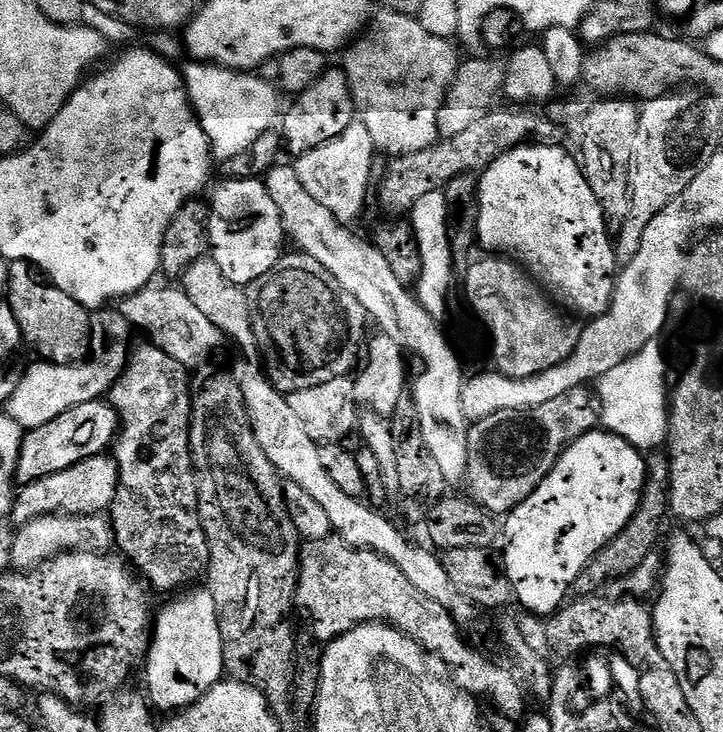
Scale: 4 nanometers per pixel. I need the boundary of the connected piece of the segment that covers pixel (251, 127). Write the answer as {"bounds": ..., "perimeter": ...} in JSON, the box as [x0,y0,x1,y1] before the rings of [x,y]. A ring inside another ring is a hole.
{"bounds":[184,59,281,162],"perimeter":[[[193,59],[187,63],[184,88],[200,119],[202,130],[206,130],[212,143],[212,155],[217,161],[223,162],[243,152],[251,152],[254,142],[258,142],[262,134],[273,131],[275,124],[272,123],[275,120],[277,123],[281,108],[276,97],[277,89],[271,83],[262,80],[259,75],[222,68],[218,64]]]}

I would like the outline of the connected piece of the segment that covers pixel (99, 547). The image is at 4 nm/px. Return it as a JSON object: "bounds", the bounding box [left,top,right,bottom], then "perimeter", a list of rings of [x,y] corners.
{"bounds":[10,513,113,570],"perimeter":[[[52,513],[39,516],[15,529],[16,537],[10,540],[11,567],[16,570],[31,570],[51,556],[62,552],[102,552],[113,547],[111,523],[99,513],[76,516],[70,513]]]}

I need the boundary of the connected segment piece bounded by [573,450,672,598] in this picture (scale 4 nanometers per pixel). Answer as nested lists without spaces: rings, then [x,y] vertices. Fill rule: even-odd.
[[[656,450],[647,457],[648,473],[644,483],[644,495],[634,518],[624,527],[622,533],[615,536],[584,568],[582,574],[573,584],[573,591],[579,597],[597,595],[611,580],[623,578],[635,573],[649,554],[657,549],[660,531],[664,528],[664,519],[670,516],[670,474],[671,459],[663,451]]]

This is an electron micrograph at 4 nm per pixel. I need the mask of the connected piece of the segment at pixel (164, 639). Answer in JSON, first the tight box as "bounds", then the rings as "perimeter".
{"bounds":[143,591,225,714],"perimeter":[[[208,591],[188,592],[155,613],[143,672],[148,683],[147,699],[164,714],[189,708],[220,683],[225,675],[224,643],[216,603]]]}

